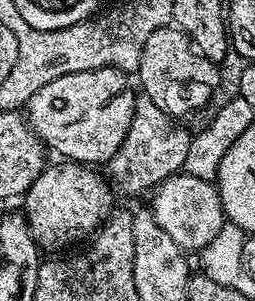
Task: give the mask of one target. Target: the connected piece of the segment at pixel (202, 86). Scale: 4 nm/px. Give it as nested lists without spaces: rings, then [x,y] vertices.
[[[168,24],[157,28],[157,32],[145,40],[137,71],[138,85],[161,112],[176,120],[187,120],[183,118],[197,113],[207,101],[214,99],[215,90],[219,88],[216,70],[216,63],[200,59],[182,30]]]

